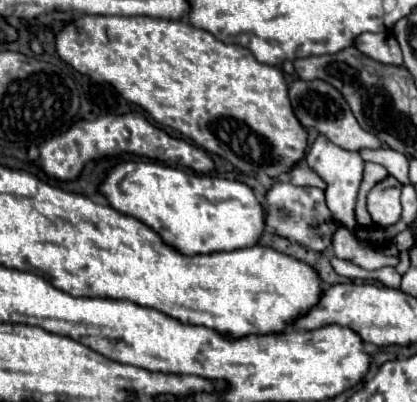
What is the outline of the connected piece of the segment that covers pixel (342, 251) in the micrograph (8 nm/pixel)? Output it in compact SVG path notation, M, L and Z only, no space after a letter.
M339 226L339 230L335 230L331 250L337 258L349 260L365 270L377 270L383 266L399 264L399 256L385 256L381 250L371 250L369 246L359 244L357 238L351 234L351 230L347 230L345 226Z

